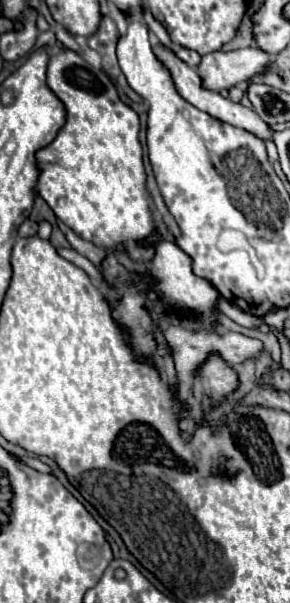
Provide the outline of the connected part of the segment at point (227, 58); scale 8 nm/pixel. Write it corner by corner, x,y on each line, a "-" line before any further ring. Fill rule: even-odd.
257,46
229,52
219,50
205,54
197,66
197,72
205,78
205,86
221,92
239,86
241,82
249,82
257,74
265,74
271,60
273,58

